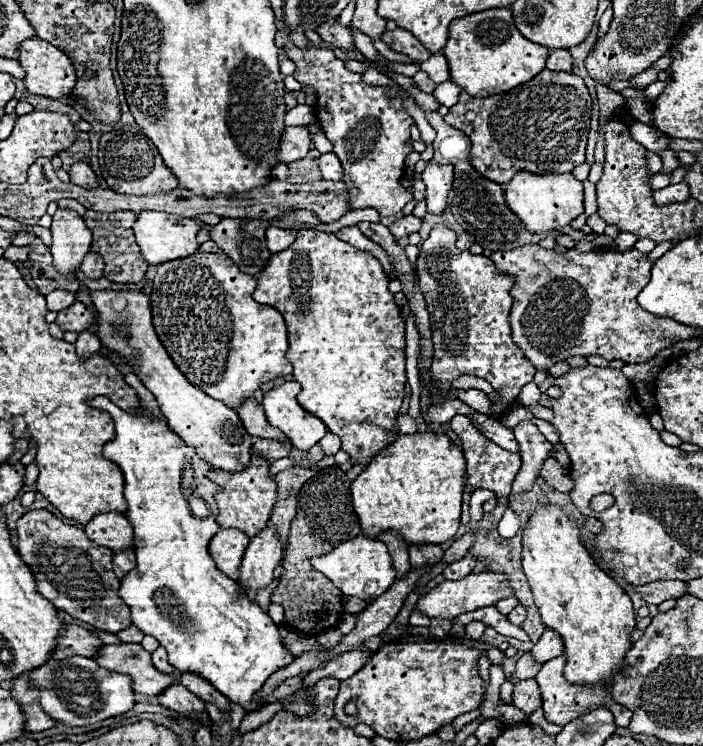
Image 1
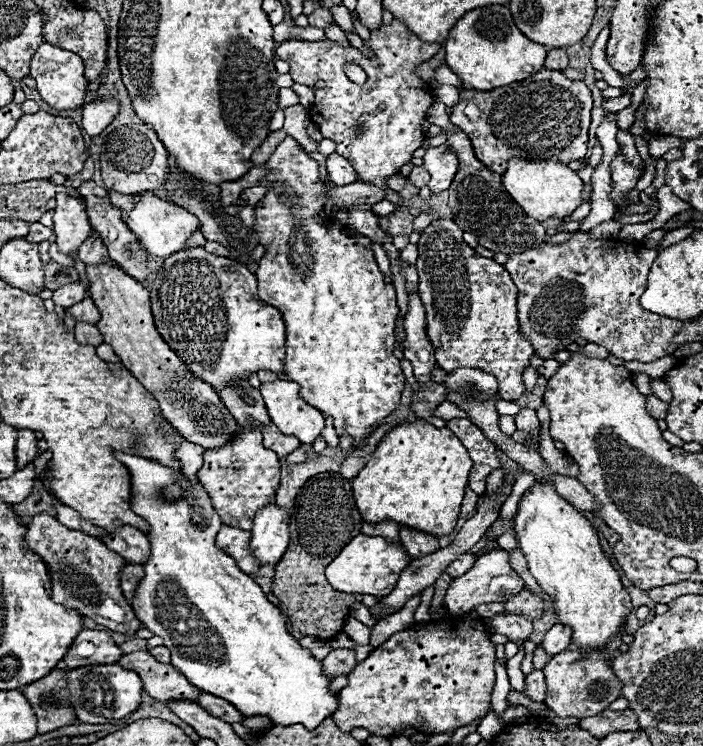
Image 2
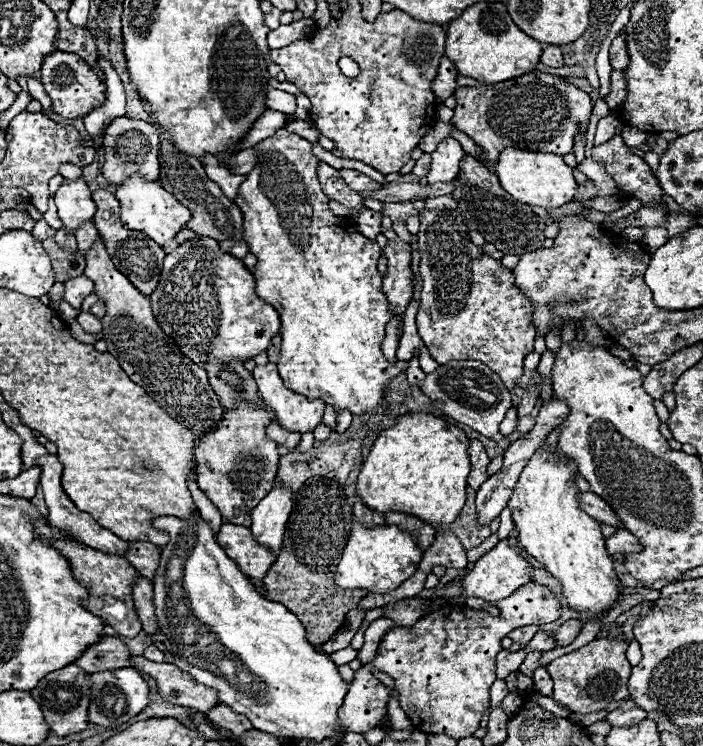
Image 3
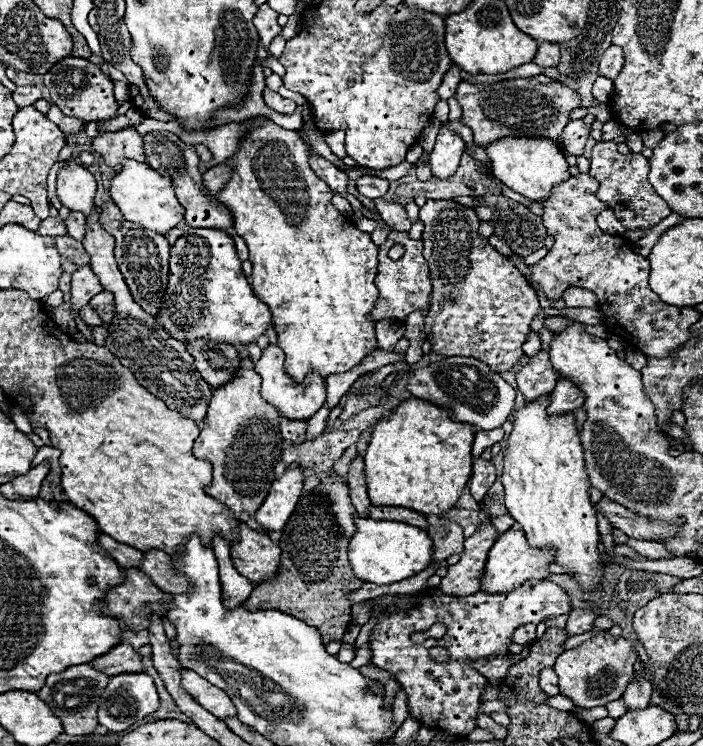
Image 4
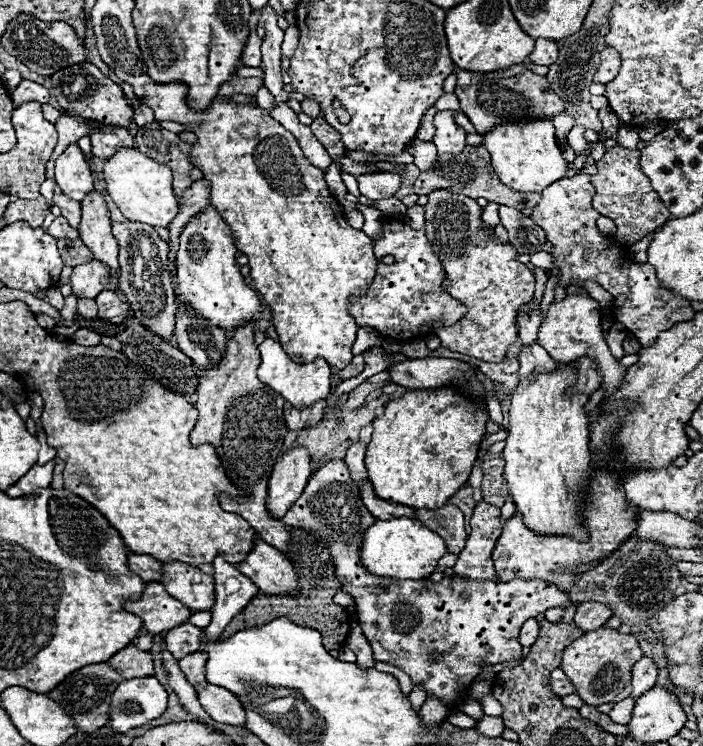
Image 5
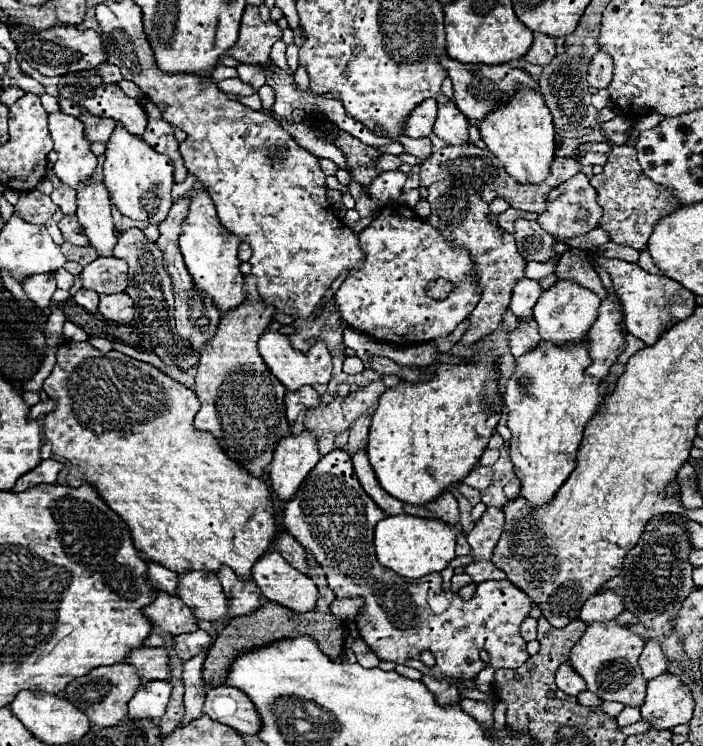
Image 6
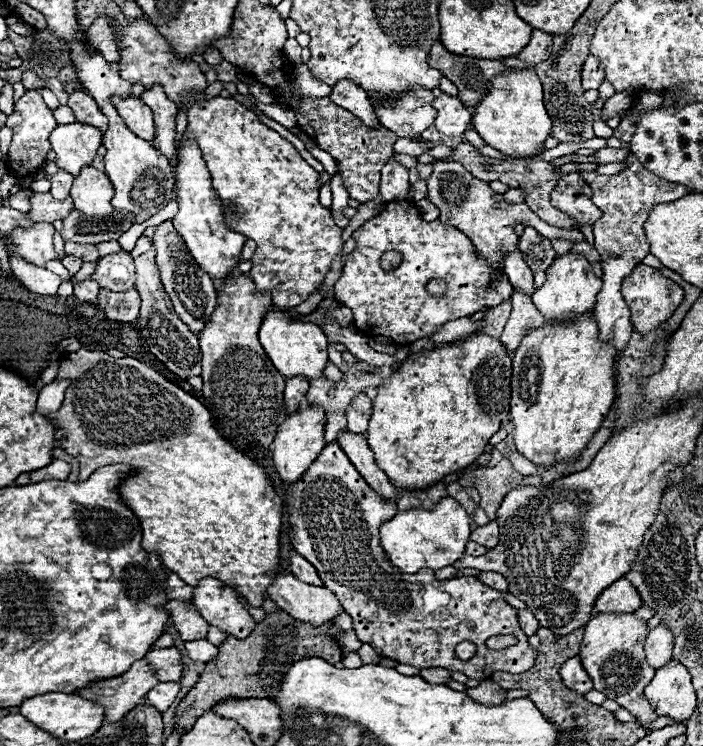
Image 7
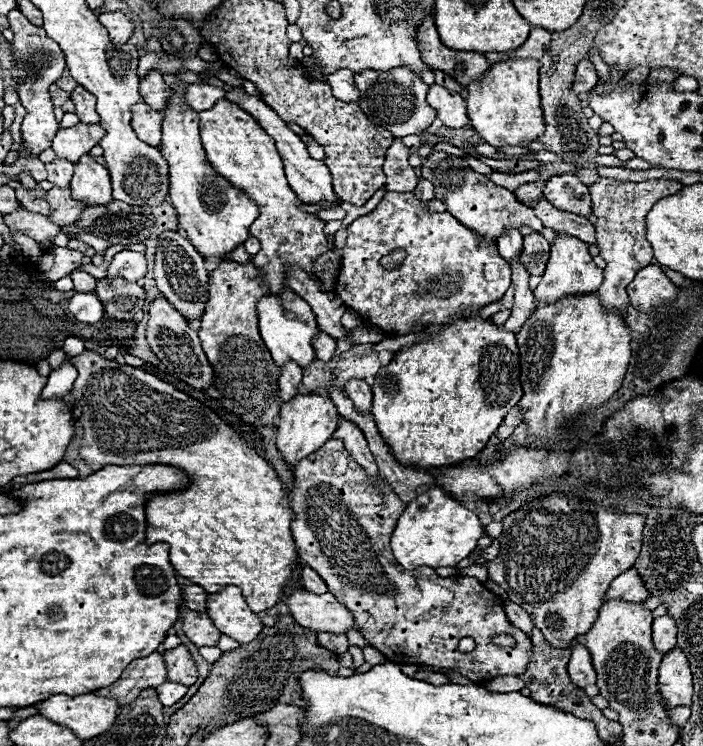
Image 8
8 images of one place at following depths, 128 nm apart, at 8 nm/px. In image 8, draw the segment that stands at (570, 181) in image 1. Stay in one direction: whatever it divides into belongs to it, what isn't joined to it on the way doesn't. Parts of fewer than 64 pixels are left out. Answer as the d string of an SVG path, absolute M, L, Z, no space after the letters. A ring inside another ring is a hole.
M506 58L502 62L490 64L482 78L464 88L462 96L468 102L470 124L490 146L520 146L534 142L544 134L538 96L538 68L540 62L534 58Z

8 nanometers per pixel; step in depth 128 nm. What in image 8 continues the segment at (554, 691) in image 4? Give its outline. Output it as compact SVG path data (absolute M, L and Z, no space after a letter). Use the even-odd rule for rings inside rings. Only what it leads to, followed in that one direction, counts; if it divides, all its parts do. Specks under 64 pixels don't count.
M576 644L572 648L572 656L568 662L568 674L570 674L570 680L580 688L586 688L588 684L596 684L592 656L584 644Z

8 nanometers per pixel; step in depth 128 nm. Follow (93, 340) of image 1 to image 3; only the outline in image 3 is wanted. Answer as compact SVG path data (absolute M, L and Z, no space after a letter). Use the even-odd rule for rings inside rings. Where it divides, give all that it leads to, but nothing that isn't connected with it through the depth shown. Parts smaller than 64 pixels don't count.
M80 312L78 322L80 322L80 326L82 326L88 334L98 334L98 332L102 330L102 322L100 322L100 318L94 316L94 314L90 314L90 312Z

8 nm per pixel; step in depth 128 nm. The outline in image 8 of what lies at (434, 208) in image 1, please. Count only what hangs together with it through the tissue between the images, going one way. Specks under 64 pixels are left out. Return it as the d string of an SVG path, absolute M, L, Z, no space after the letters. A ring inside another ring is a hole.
M432 84L426 96L428 104L432 108L438 110L438 118L450 126L450 128L462 128L464 124L468 124L468 116L466 116L466 100L454 92L454 90L446 90L442 86Z

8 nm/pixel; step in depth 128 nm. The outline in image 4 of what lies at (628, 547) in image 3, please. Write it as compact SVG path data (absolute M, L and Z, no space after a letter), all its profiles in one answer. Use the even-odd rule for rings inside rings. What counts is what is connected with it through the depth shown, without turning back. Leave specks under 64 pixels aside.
M630 538L628 546L632 546L636 552L640 552L646 558L676 558L676 554L670 552L666 546L660 546L660 542L640 542Z

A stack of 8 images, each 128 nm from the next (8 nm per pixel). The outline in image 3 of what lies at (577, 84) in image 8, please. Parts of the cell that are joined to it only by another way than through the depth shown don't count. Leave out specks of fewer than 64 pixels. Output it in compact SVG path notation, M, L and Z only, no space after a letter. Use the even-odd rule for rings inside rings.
M620 34L618 38L614 38L612 46L610 46L610 64L616 72L622 72L628 68L630 60L628 60L628 52L626 52L626 42L624 42L624 34Z

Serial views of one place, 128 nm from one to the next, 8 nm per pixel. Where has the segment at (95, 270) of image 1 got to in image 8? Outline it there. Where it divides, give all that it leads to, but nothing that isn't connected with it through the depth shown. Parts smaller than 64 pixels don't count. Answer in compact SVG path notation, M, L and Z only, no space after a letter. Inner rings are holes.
M54 158L50 164L46 164L46 170L48 170L48 180L54 184L54 186L68 186L70 184L70 178L72 178L72 170L74 170L74 164L72 162L66 162L64 158Z

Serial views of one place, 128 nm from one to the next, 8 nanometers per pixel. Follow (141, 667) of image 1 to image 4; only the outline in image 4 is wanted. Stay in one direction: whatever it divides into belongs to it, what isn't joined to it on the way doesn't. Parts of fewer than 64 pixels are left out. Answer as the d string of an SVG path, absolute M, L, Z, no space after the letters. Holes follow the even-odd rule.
M182 670L182 686L200 706L210 710L218 720L236 716L234 704L228 698L228 694L224 690L218 690L214 684L206 682L202 676L194 674L192 670Z

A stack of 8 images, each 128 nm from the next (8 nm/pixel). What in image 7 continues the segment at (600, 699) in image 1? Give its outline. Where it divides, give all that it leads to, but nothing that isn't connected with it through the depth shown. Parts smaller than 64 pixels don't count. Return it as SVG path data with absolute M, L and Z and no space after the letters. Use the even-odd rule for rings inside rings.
M604 612L588 620L588 624L584 626L584 640L580 644L580 658L594 682L594 688L600 690L606 698L626 708L638 720L638 724L644 726L644 730L648 730L648 724L658 718L658 714L654 714L654 708L644 696L644 688L646 684L650 684L656 672L646 662L646 656L642 650L648 632L650 628L646 620L636 618L632 612L622 612L622 614Z

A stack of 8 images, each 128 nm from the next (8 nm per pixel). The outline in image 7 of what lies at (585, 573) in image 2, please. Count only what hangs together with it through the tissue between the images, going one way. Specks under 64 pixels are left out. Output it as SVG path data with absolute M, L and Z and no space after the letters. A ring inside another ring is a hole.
M594 312L566 326L544 322L522 338L512 358L510 422L516 426L514 440L524 458L536 466L550 466L580 456L614 404L616 356L614 346L598 342Z

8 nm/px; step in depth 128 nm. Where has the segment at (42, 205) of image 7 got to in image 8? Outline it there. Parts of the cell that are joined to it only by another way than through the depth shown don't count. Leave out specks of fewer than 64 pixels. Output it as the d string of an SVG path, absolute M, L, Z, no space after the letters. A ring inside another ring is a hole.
M52 188L48 190L46 200L52 204L50 220L56 222L58 226L76 222L82 216L82 210L88 208L84 202L78 202L72 198L70 188Z

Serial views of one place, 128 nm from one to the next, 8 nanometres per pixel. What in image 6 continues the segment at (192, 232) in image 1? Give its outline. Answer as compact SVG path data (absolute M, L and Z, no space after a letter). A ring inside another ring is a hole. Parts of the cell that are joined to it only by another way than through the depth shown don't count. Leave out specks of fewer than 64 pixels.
M116 124L106 144L104 156L104 184L110 192L112 204L132 220L160 224L172 206L170 188L174 184L174 178L170 158L166 158L166 154L150 150L150 146L146 146L146 142L142 142L138 136L126 132L122 124Z

